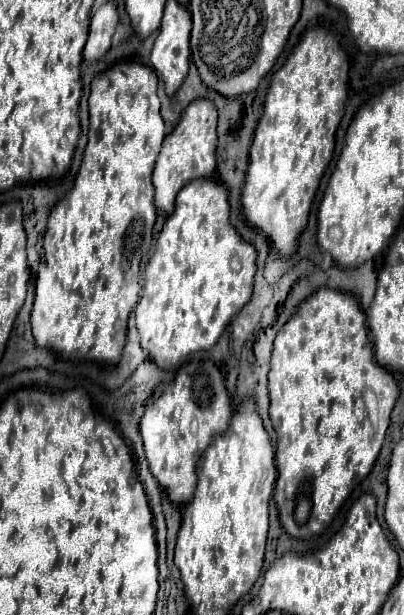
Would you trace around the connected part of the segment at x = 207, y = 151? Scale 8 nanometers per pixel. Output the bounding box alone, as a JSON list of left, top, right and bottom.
[153,100,217,216]

